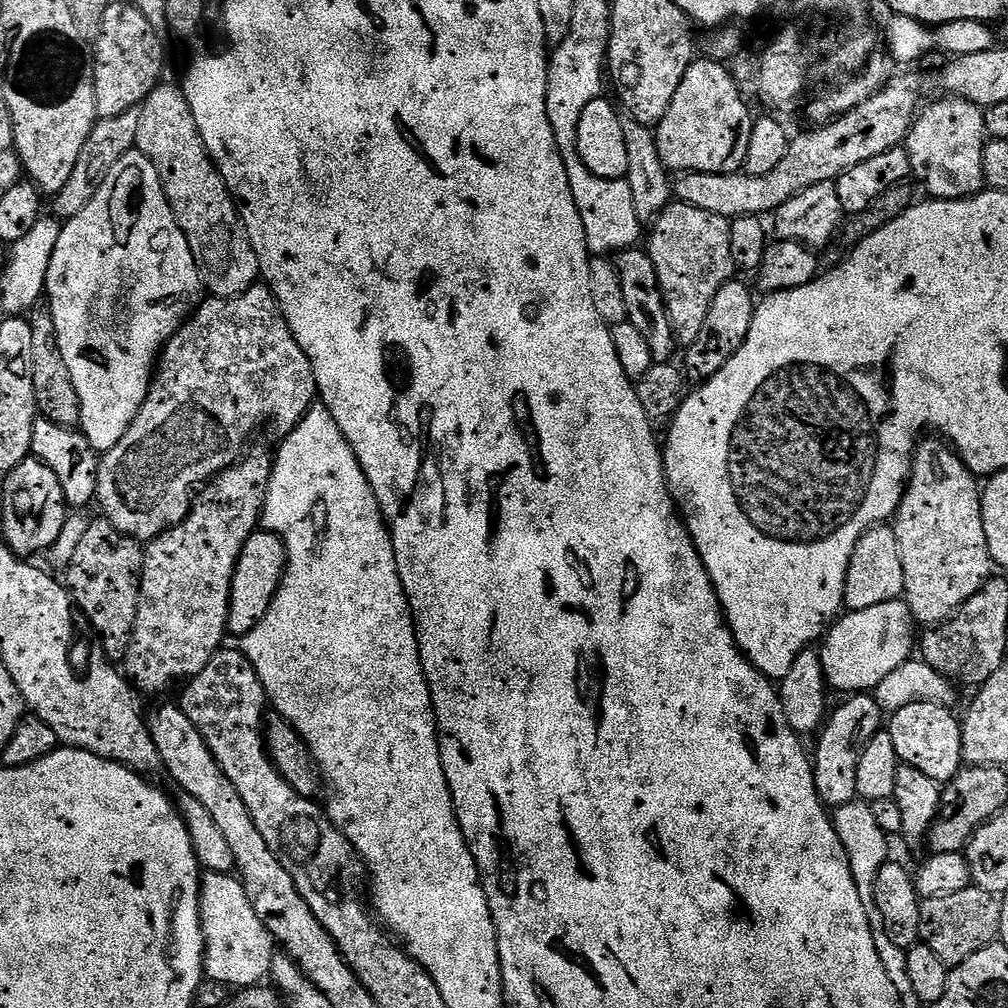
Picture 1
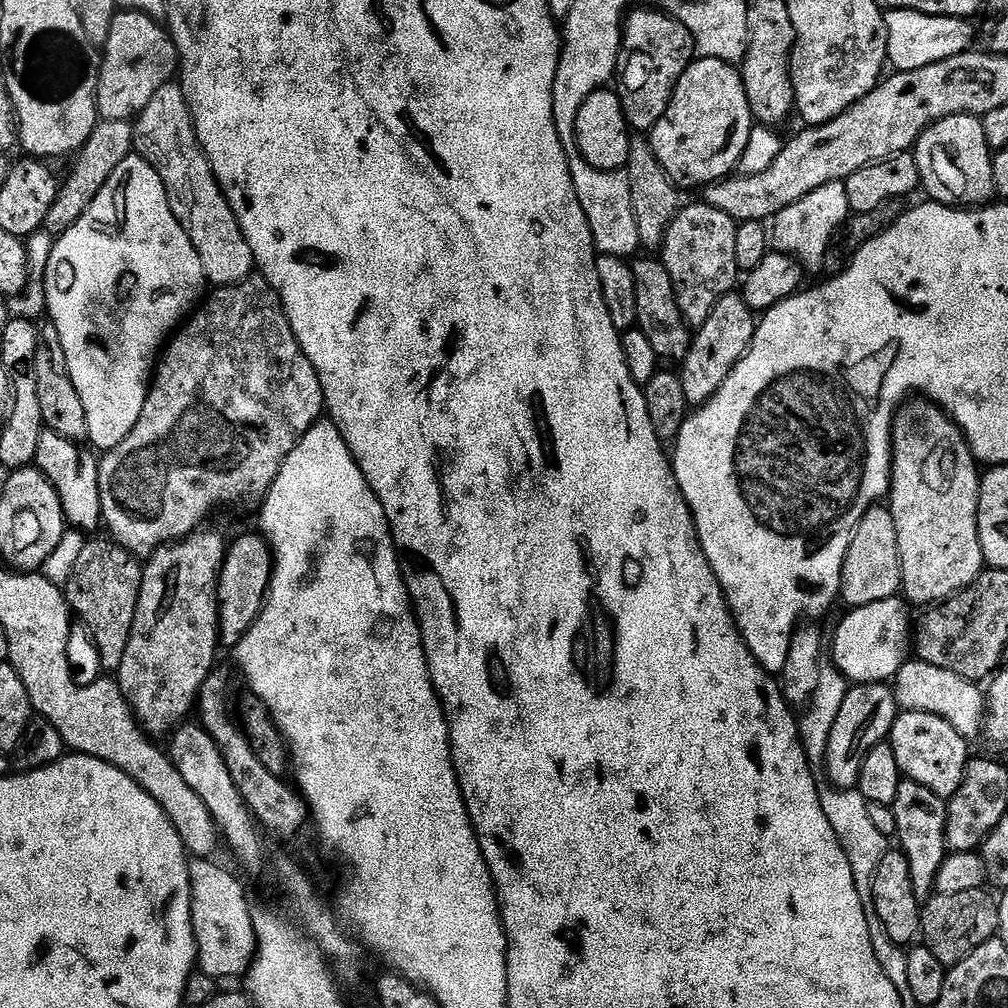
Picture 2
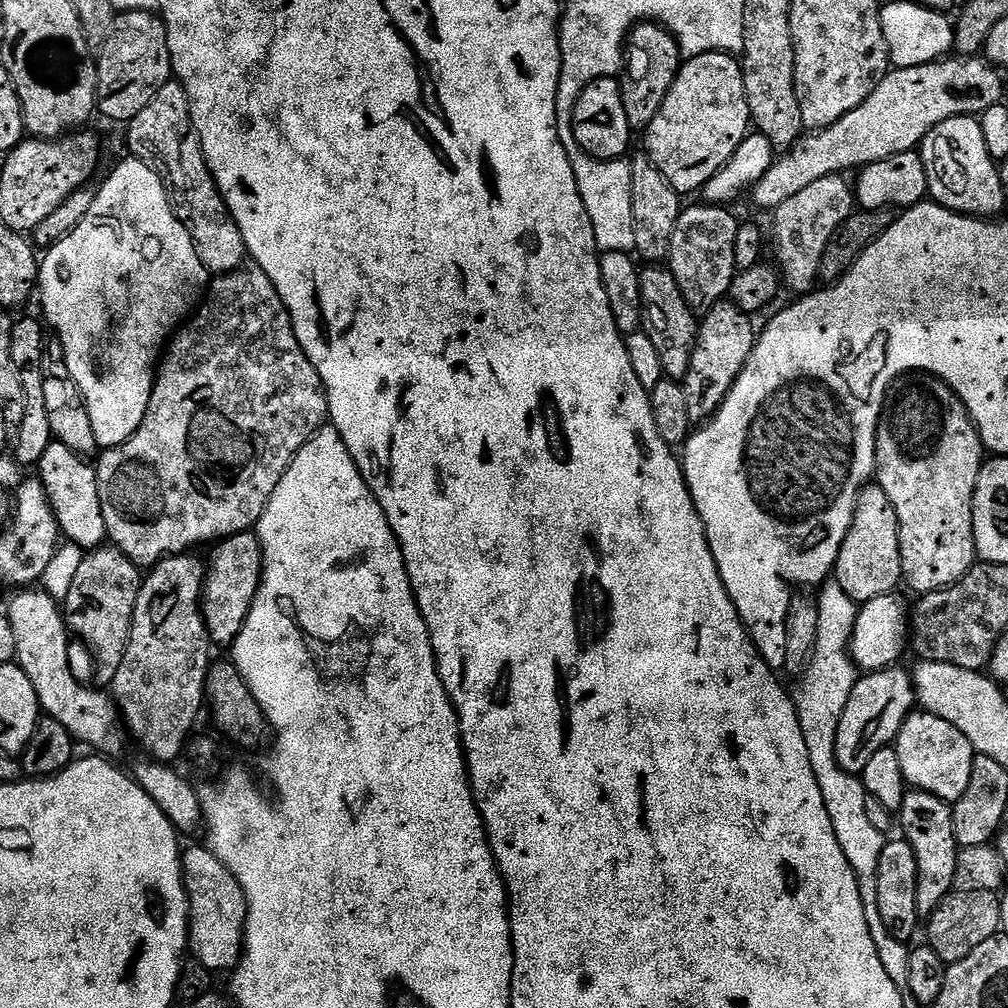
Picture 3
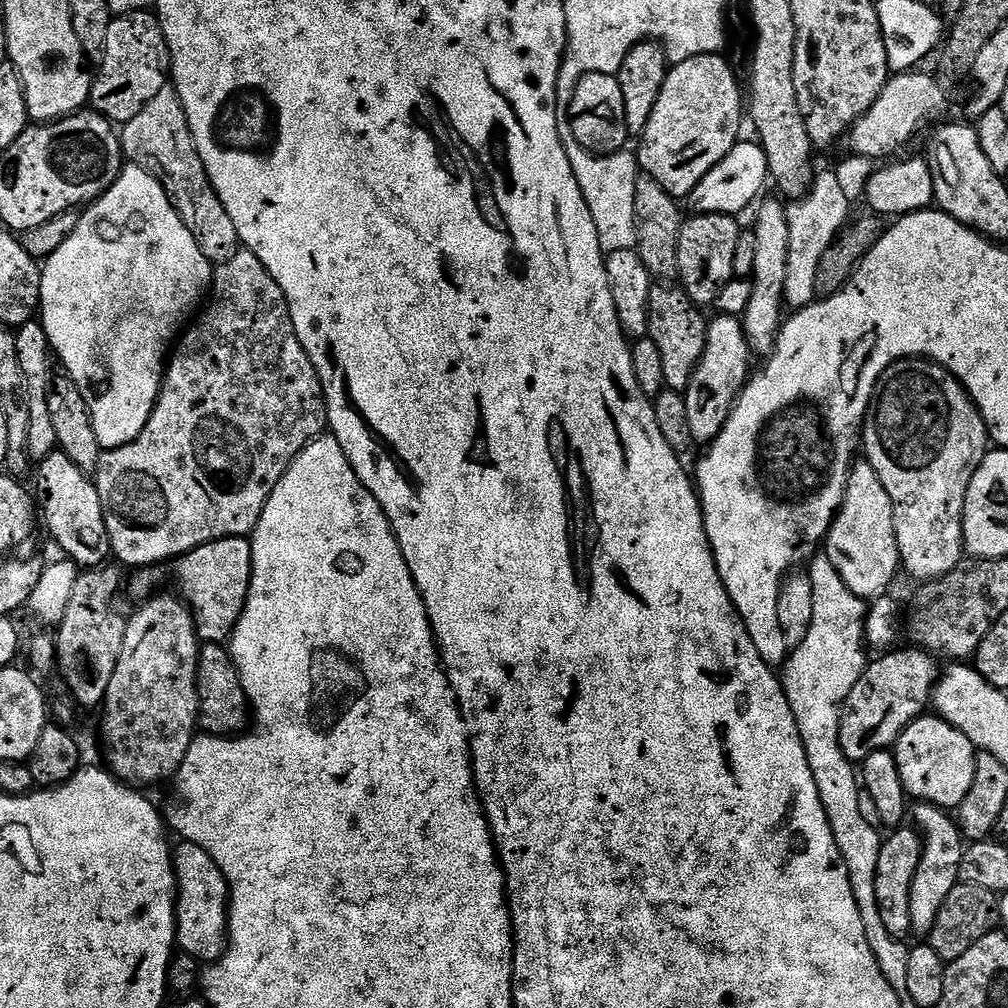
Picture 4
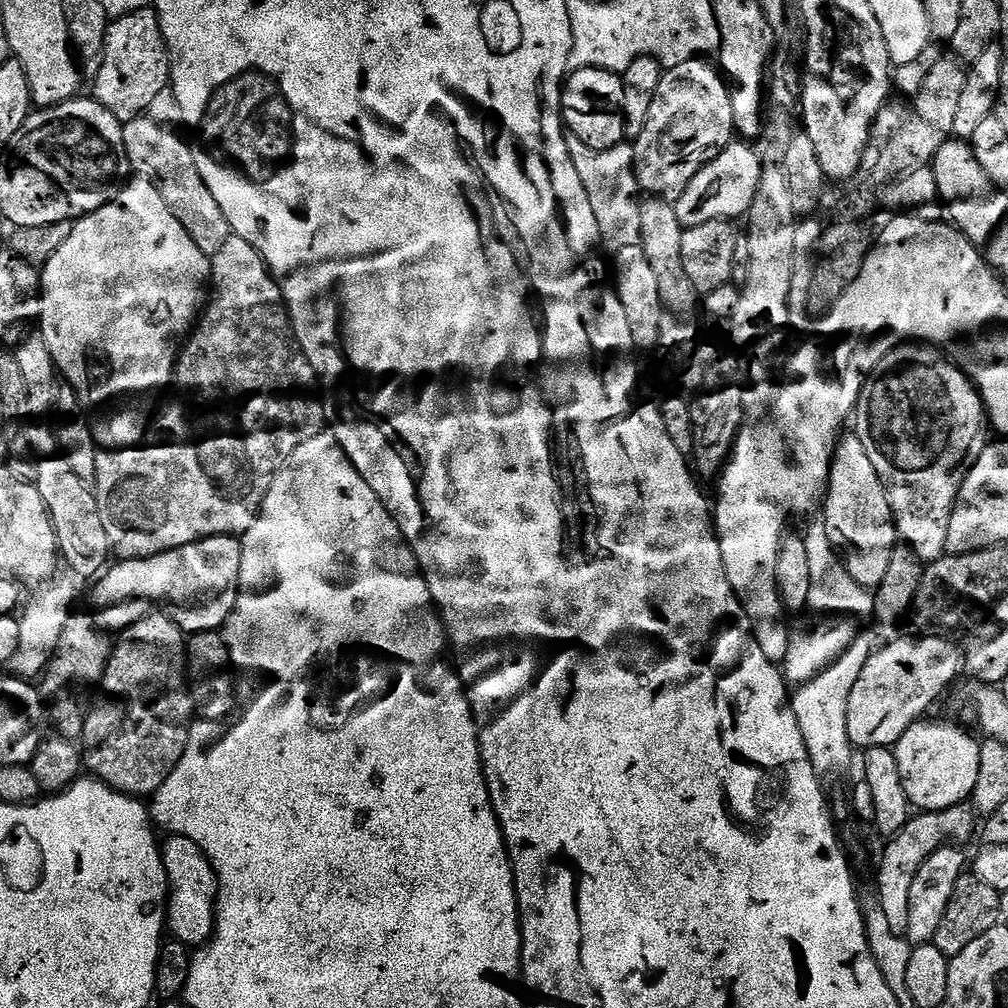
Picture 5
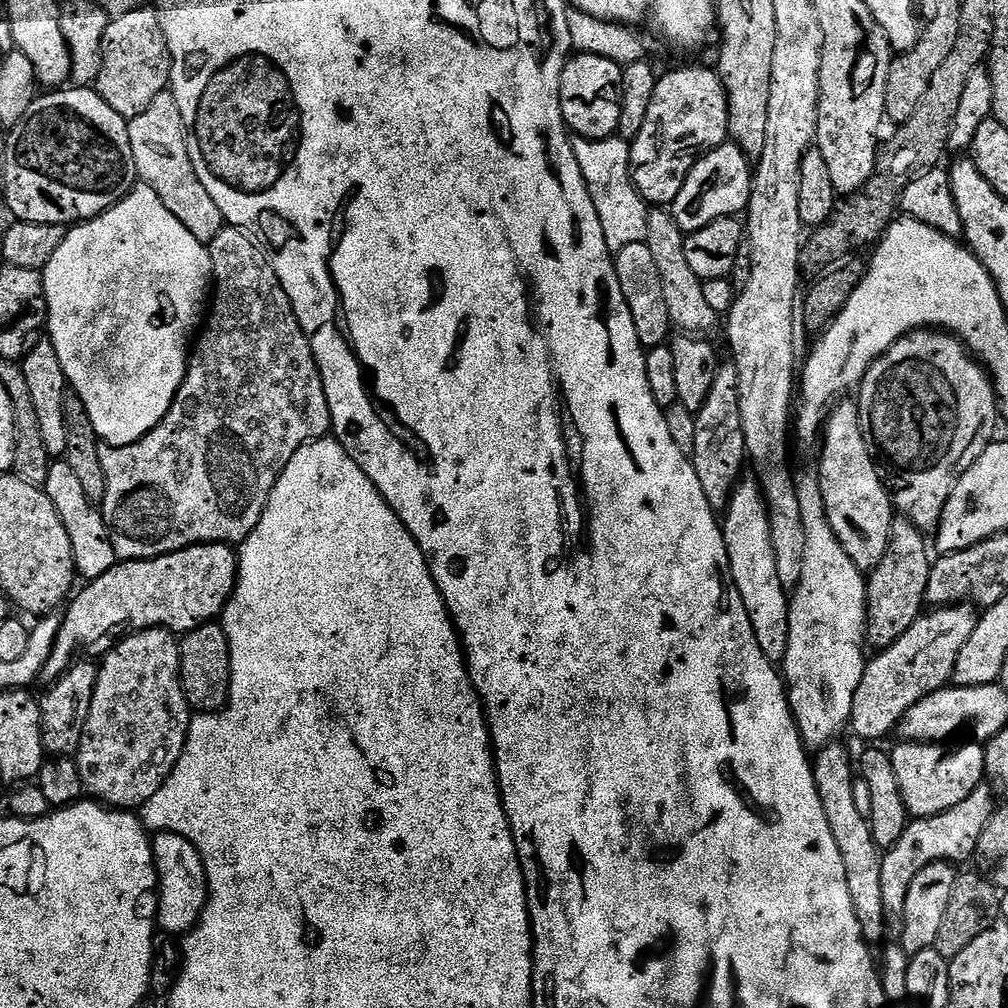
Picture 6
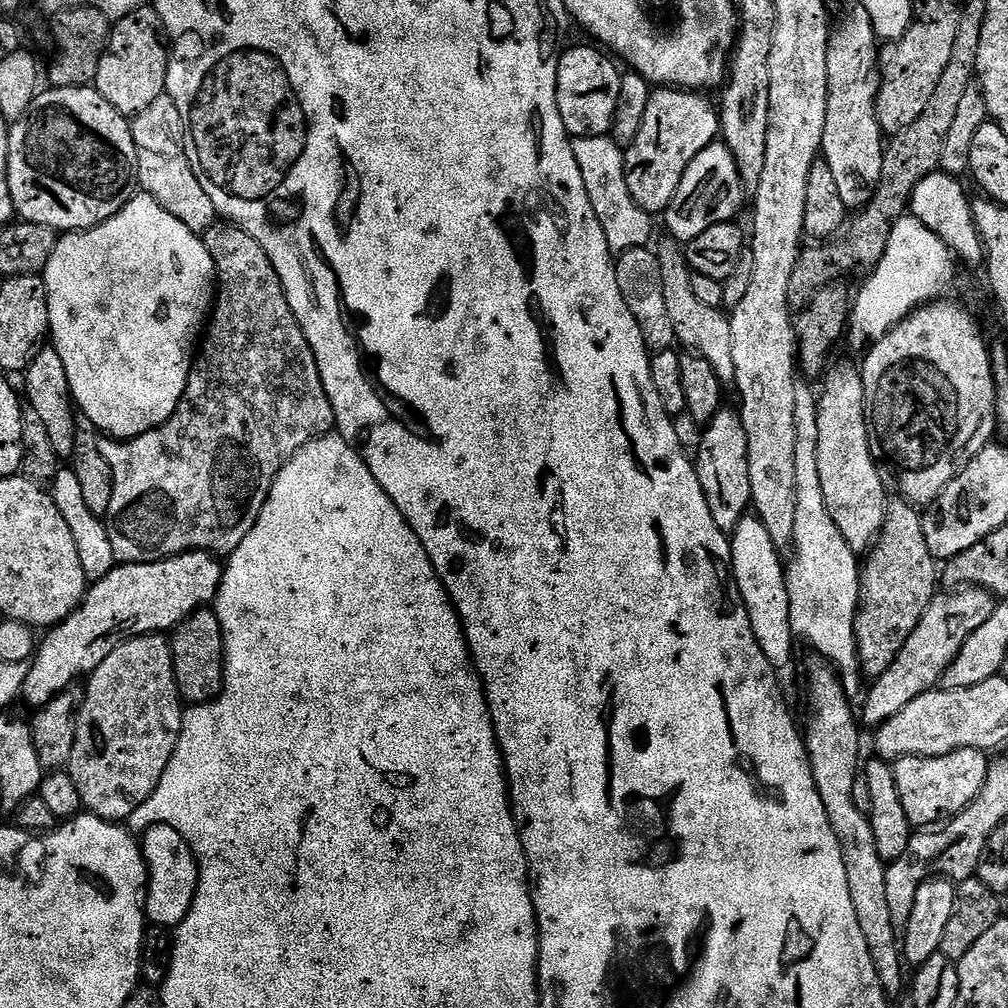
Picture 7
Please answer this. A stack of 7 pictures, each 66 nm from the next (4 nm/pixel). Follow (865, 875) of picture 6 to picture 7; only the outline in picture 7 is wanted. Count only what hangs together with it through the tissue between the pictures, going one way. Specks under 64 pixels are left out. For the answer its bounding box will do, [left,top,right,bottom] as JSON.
[806,658,906,998]

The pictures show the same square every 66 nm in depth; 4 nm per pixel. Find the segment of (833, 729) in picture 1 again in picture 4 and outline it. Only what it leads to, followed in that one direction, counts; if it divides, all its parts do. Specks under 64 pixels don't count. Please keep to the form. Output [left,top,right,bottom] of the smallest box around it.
[840,646,938,762]

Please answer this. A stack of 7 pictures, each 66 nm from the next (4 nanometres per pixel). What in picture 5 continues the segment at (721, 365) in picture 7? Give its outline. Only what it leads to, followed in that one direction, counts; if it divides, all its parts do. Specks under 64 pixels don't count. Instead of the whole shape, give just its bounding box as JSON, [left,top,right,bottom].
[640,198,701,314]

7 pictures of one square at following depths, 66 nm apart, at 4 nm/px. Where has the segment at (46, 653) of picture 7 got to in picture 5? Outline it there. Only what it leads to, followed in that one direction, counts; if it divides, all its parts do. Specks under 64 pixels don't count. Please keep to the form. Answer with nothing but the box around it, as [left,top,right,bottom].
[92,536,242,634]

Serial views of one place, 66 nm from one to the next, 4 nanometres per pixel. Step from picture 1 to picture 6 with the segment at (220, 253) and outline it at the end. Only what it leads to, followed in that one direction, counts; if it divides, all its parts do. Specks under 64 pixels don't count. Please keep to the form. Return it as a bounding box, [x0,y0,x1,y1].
[128,90,226,245]

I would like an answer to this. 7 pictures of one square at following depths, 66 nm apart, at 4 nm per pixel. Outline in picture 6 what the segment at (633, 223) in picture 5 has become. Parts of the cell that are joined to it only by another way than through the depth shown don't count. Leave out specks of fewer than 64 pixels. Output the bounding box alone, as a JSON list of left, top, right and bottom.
[572,138,650,254]

